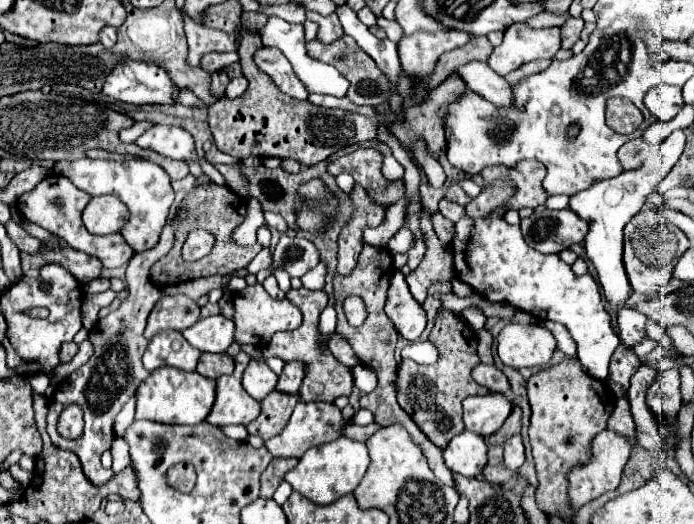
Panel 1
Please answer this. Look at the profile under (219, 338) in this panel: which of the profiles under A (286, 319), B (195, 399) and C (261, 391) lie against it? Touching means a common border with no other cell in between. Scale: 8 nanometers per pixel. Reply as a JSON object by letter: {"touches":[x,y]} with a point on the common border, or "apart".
{"A":{"touches":[234,329]},"B":"apart","C":"apart"}

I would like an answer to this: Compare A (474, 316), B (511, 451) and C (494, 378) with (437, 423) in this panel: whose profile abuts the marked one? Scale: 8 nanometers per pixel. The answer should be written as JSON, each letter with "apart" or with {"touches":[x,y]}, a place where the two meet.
{"A":{"touches":[467,323]},"B":"apart","C":{"touches":[476,381]}}

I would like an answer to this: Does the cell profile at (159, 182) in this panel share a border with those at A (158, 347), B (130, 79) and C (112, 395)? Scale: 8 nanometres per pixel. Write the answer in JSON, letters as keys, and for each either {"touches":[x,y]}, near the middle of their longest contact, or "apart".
{"A":"apart","B":"apart","C":{"touches":[156,242]}}

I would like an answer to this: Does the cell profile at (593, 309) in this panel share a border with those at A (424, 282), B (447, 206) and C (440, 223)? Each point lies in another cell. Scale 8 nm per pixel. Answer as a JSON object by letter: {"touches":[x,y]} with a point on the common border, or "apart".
{"A":{"touches":[453,260]},"B":{"touches":[464,216]},"C":{"touches":[454,233]}}

